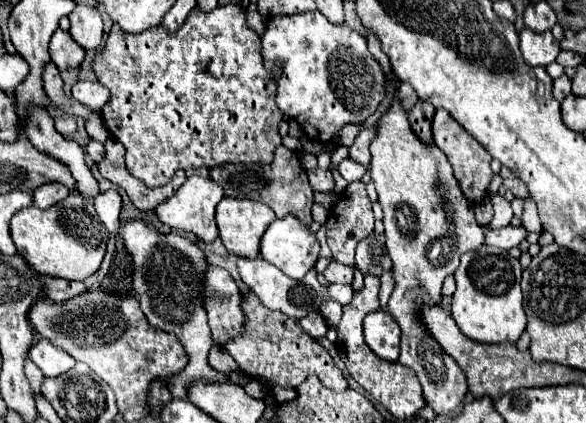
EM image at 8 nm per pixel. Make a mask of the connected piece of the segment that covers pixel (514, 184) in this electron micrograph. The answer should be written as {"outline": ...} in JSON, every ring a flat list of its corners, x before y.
{"outline":[[501,167,501,171,499,171,499,175,501,175,501,179,503,179,503,185,515,195,515,197,519,197,519,199,525,199,525,197,529,197,529,191,527,191,527,185,519,179,519,177,513,177,513,173,509,173,509,169,505,169,505,167]]}

